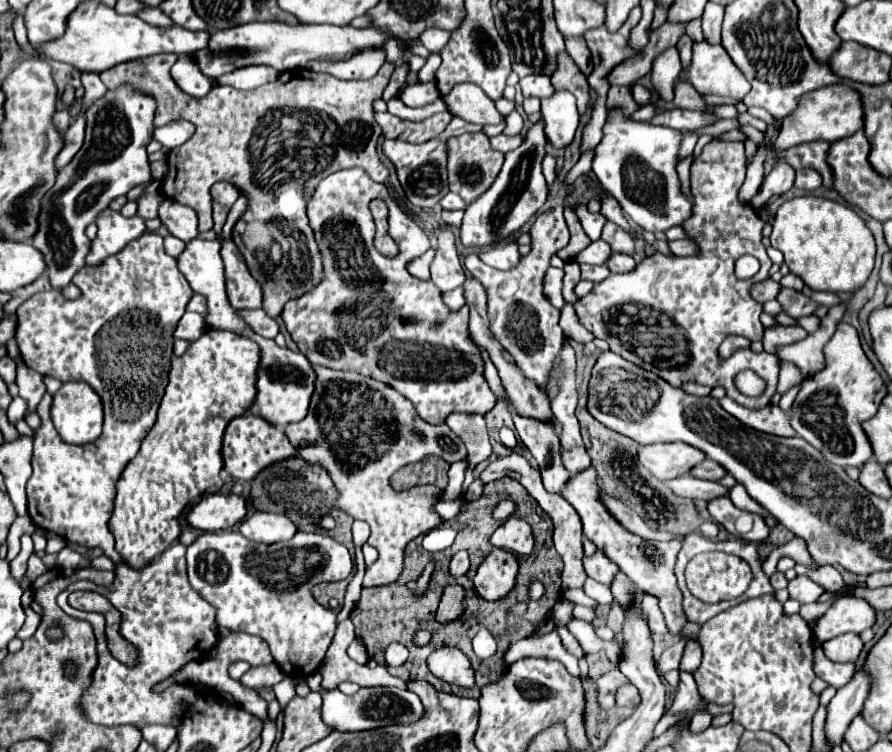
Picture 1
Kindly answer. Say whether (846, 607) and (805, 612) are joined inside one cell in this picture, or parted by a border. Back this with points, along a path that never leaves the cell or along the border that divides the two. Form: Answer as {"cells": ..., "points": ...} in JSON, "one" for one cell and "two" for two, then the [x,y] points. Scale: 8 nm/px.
{"cells":"two","points":[[819,620],[831,608],[831,604],[842,597]]}

